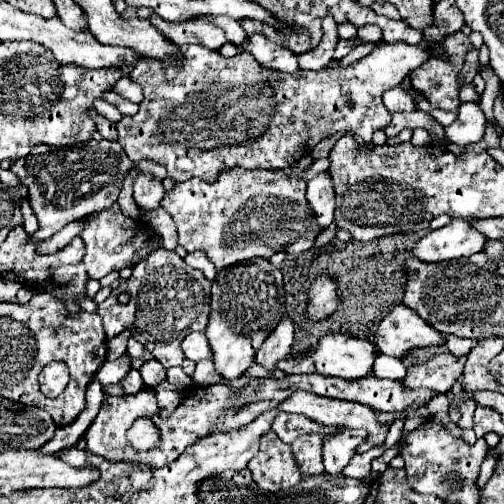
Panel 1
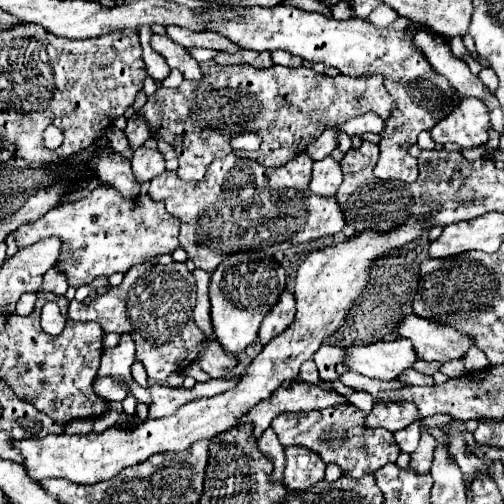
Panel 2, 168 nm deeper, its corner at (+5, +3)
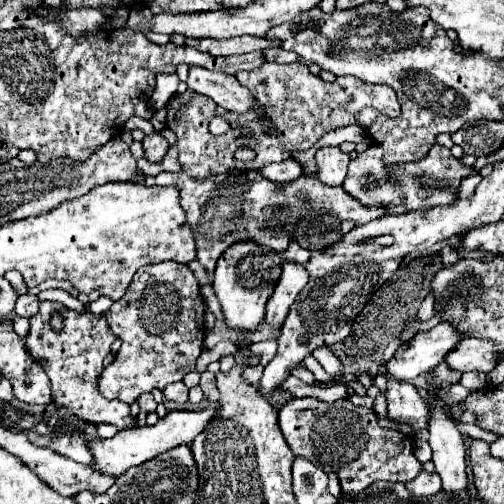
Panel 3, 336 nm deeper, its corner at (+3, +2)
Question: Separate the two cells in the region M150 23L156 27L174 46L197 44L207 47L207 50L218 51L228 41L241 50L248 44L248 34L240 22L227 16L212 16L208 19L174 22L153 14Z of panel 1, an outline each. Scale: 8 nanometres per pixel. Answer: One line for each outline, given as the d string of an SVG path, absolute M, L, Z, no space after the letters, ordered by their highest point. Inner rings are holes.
M153 14L150 23L156 27L162 36L165 36L174 46L197 44L207 47L207 50L218 51L228 42L225 31L209 20L201 18L194 21L174 22Z
M222 15L212 16L207 20L209 20L209 23L217 25L222 31L225 31L228 41L233 45L237 45L241 50L248 44L248 34L243 27L241 27L240 22Z

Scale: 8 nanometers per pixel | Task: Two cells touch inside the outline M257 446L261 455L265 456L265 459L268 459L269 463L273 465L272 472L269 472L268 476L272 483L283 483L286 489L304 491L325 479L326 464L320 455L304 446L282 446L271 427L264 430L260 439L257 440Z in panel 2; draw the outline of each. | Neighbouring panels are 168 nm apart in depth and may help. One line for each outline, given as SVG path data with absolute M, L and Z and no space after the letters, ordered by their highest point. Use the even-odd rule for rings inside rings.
M271 427L264 430L260 439L257 440L257 446L260 449L261 455L265 456L265 459L268 459L269 463L273 465L272 472L269 472L268 478L272 483L283 483L286 465L286 448L280 444L276 433Z
M304 446L285 447L286 465L283 486L304 491L325 479L326 464L320 455Z

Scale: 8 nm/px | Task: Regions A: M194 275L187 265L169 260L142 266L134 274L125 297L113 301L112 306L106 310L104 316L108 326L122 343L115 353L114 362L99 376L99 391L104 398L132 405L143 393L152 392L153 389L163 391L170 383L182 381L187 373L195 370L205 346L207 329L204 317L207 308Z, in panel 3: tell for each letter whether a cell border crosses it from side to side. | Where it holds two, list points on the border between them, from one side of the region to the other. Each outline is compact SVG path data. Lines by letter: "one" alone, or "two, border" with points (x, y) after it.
A: one

